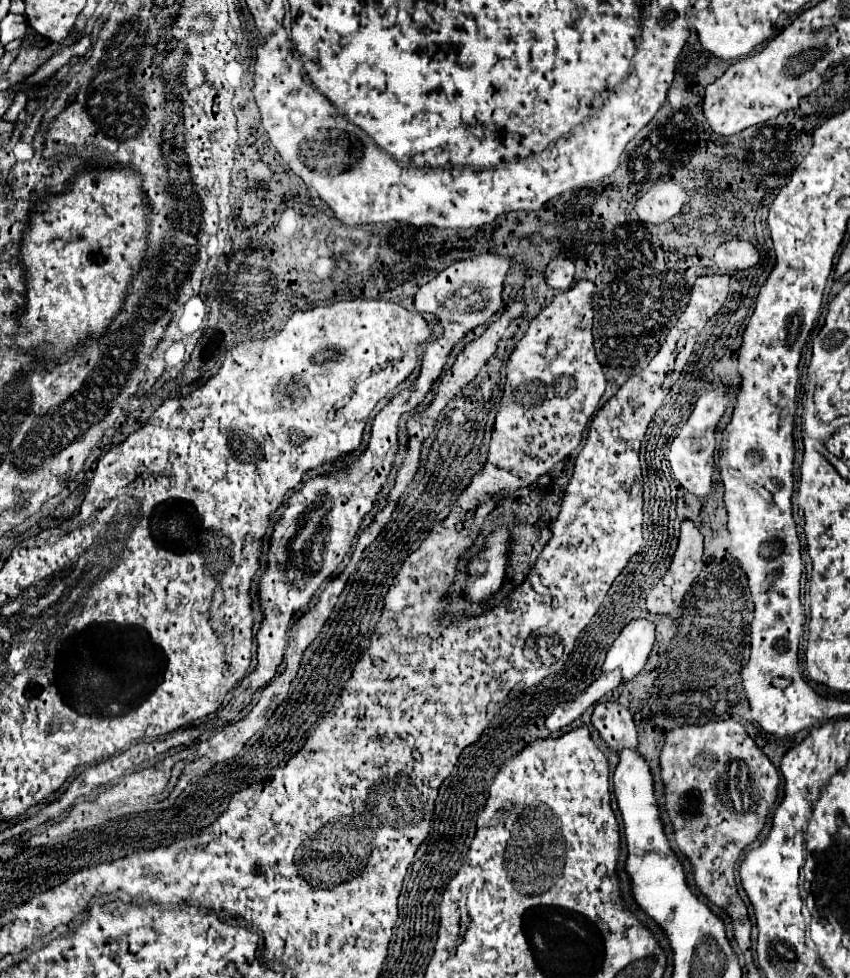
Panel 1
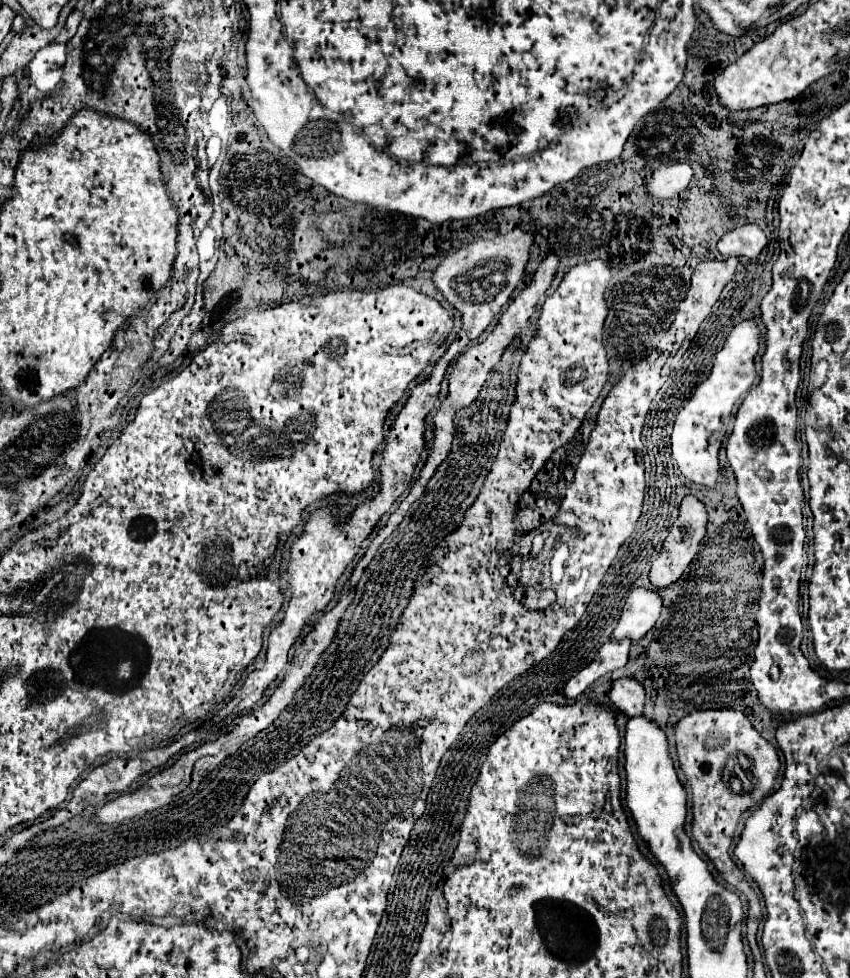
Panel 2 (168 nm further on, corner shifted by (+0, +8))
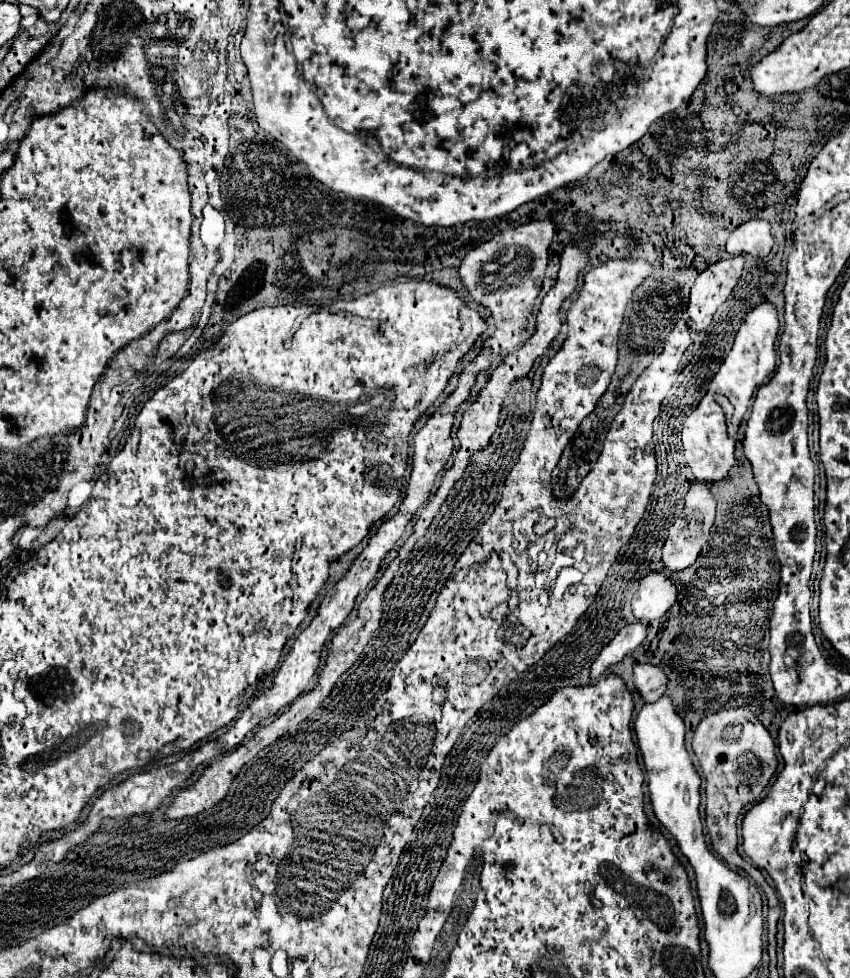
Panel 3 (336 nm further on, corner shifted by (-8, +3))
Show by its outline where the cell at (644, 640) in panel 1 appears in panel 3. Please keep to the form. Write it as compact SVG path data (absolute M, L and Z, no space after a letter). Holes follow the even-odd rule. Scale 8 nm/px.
M649 571L633 597L633 613L637 621L661 619L677 599L677 587L665 571Z

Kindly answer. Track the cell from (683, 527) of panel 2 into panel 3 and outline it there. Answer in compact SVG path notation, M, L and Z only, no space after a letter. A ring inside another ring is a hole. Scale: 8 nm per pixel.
M694 481L684 497L684 501L683 511L675 519L675 523L669 527L667 539L665 539L665 545L663 545L661 561L663 561L665 569L671 571L671 573L681 571L681 569L685 569L685 567L695 563L701 547L709 541L709 529L711 529L713 519L716 516L717 502L705 483Z

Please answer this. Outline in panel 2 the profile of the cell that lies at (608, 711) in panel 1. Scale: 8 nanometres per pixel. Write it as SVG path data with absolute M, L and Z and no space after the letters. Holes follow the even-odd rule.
M621 678L611 684L609 706L615 708L617 712L625 714L627 718L641 716L643 704L645 704L645 690L639 682L629 680L629 678Z

